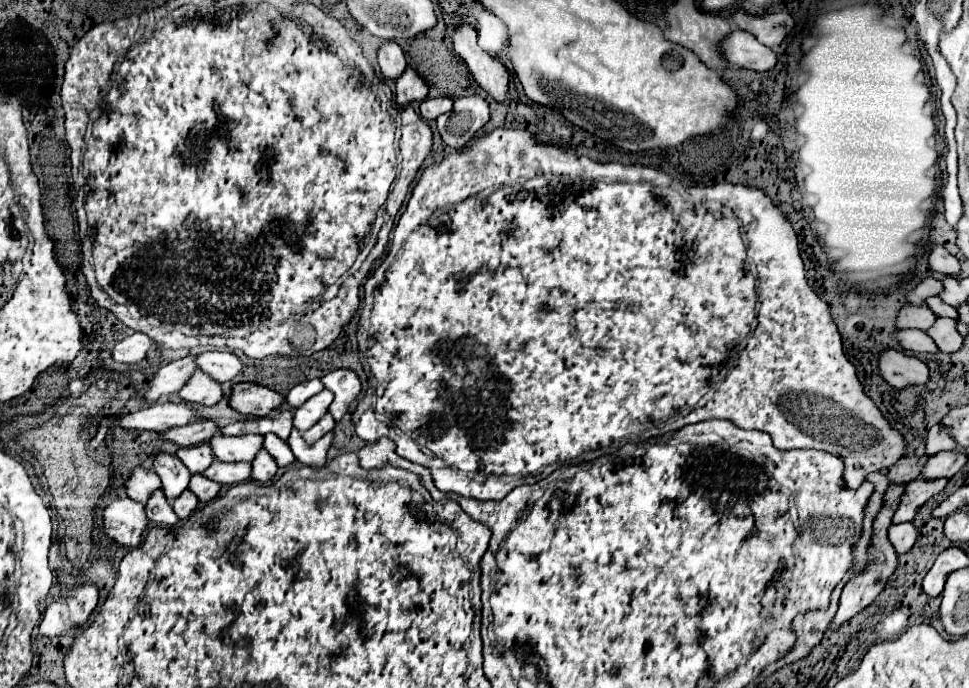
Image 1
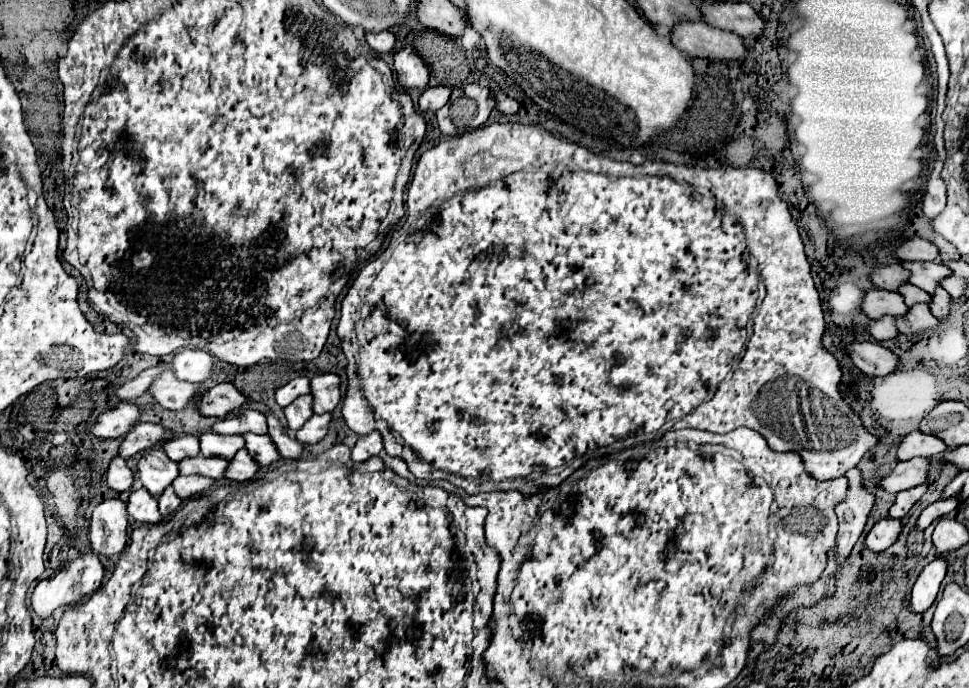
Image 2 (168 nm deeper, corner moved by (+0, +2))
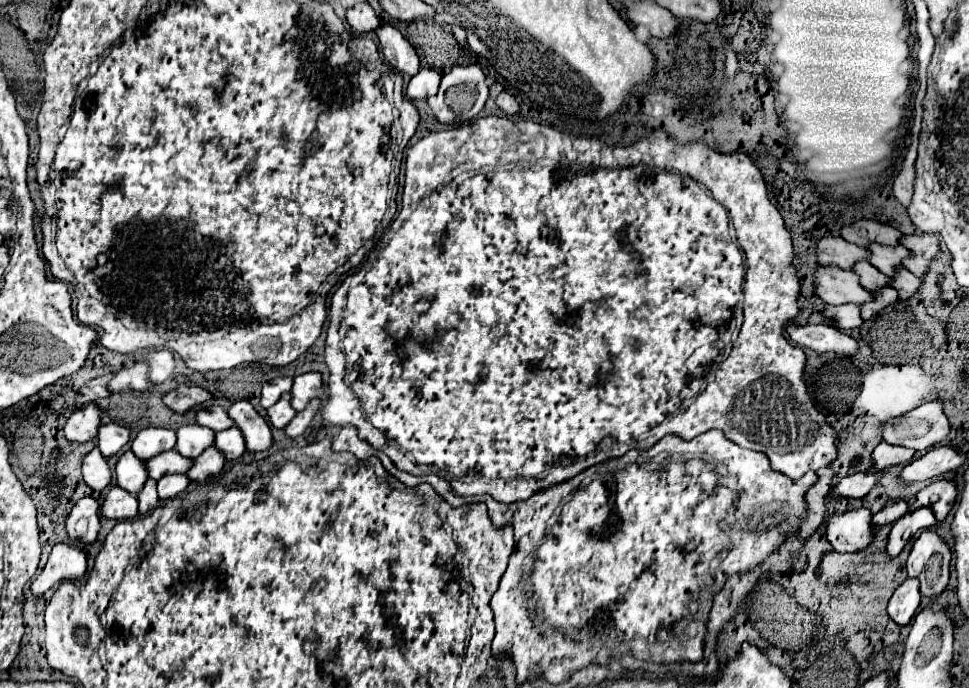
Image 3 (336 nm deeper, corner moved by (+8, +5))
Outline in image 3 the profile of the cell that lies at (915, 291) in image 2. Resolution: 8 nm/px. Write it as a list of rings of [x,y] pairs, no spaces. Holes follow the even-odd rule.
[[[857,262],[855,264],[855,272],[861,276],[861,284],[865,290],[871,290],[871,292],[877,292],[885,286],[891,284],[891,278],[889,276],[883,276],[875,266],[871,266],[869,262]]]

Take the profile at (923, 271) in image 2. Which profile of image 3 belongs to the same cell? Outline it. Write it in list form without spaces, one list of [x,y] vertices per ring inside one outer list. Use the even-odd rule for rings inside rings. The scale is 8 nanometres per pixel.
[[[871,244],[869,246],[871,252],[871,264],[877,266],[885,276],[895,276],[897,268],[903,264],[903,260],[907,256],[911,256],[911,252],[907,252],[907,248],[903,246],[881,246],[881,244]]]

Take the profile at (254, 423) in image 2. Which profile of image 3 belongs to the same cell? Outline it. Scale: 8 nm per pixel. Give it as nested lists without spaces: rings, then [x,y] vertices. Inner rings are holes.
[[[213,406],[211,410],[201,410],[201,408],[197,408],[197,422],[201,424],[201,426],[207,426],[207,428],[211,428],[211,430],[215,430],[215,432],[219,432],[219,430],[227,430],[227,428],[231,428],[231,426],[235,426],[235,422],[227,416],[227,410],[223,408],[223,406]]]

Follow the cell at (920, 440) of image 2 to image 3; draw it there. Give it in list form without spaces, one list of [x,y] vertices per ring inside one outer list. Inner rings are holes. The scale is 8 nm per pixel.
[[[881,442],[873,450],[873,468],[871,470],[885,470],[893,464],[903,464],[903,462],[909,462],[913,456],[915,456],[913,448],[903,448],[903,446]]]

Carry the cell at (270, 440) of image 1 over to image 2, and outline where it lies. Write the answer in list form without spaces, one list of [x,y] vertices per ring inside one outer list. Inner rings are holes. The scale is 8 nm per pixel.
[[[245,433],[245,449],[249,451],[249,455],[263,467],[275,463],[279,459],[279,453],[275,451],[275,443],[271,443],[271,439],[267,439],[267,435],[255,435],[255,433]]]

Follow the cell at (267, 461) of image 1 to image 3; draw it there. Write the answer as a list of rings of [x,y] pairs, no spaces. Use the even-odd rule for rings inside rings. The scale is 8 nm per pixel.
[[[207,448],[201,456],[195,458],[195,464],[187,472],[187,476],[191,478],[191,482],[207,482],[223,472],[225,462],[227,462],[227,458],[223,456],[223,452],[219,452],[215,448]]]

